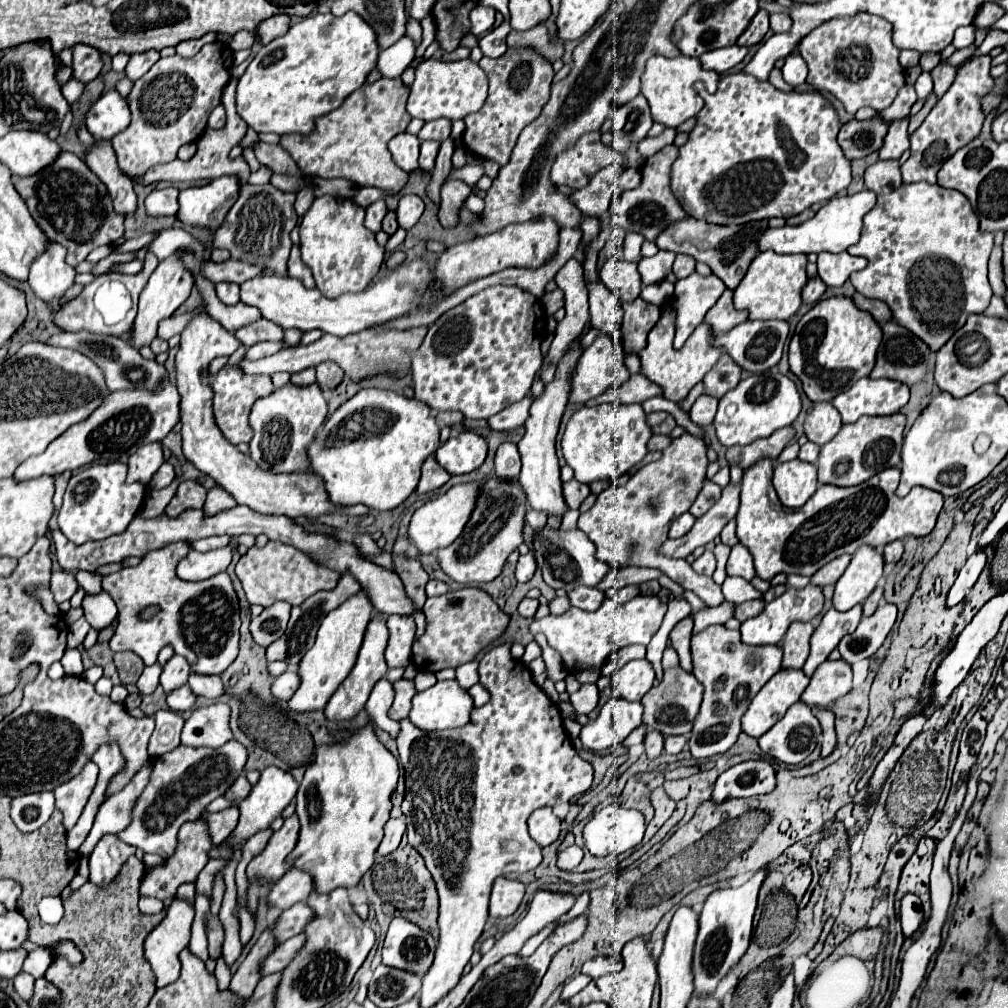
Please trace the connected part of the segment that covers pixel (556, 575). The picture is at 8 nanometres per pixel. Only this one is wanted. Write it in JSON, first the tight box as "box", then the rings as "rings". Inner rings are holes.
{"box":[534,527,611,591],"rings":[[[544,527],[534,537],[534,557],[538,567],[542,567],[544,581],[554,589],[562,587],[566,591],[572,591],[582,585],[596,587],[611,569],[608,564],[596,557],[596,545],[578,528],[570,529],[570,531],[562,531],[562,529],[554,531]]]}

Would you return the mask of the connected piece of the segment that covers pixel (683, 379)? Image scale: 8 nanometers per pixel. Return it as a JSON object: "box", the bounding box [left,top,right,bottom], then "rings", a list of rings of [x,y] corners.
{"box":[638,307,722,401],"rings":[[[662,307],[660,319],[658,323],[652,327],[652,331],[648,333],[648,345],[638,353],[642,359],[642,373],[654,381],[656,385],[660,385],[664,389],[664,397],[670,401],[682,401],[690,389],[704,379],[704,375],[716,365],[716,361],[722,355],[722,349],[716,347],[714,341],[714,331],[710,329],[708,323],[700,323],[692,337],[688,337],[688,341],[684,343],[682,349],[674,349],[672,341],[674,341],[674,333],[676,333],[676,313],[670,307]]]}

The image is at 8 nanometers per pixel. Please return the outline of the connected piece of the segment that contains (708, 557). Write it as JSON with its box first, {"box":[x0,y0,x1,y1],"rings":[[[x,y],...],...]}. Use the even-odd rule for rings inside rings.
{"box":[692,551,716,575],"rings":[[[704,551],[700,557],[692,563],[692,569],[700,575],[713,575],[716,569],[716,557],[712,551]]]}

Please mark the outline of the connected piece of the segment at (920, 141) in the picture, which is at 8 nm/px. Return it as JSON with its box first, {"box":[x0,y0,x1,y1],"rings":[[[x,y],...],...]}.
{"box":[902,54,994,183],"rings":[[[989,54],[975,57],[962,63],[958,67],[954,83],[950,89],[938,99],[930,115],[924,119],[924,123],[910,135],[912,143],[912,155],[902,165],[902,179],[904,183],[936,183],[938,169],[962,147],[966,147],[970,141],[974,141],[984,125],[982,117],[982,99],[994,89],[994,77],[990,75],[991,56]]]}

